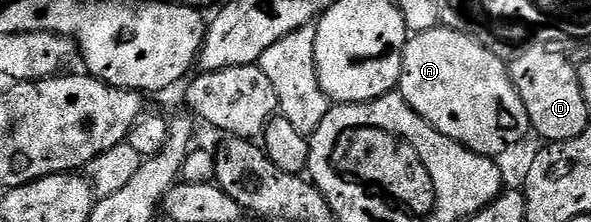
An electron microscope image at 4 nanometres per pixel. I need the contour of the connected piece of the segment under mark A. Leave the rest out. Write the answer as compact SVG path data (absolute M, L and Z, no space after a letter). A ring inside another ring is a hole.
M453 28L442 29L414 34L407 41L402 50L401 96L425 122L431 122L444 136L478 154L499 156L531 133L528 112L516 92L507 63L481 41L478 43L477 37L470 37L464 31Z

